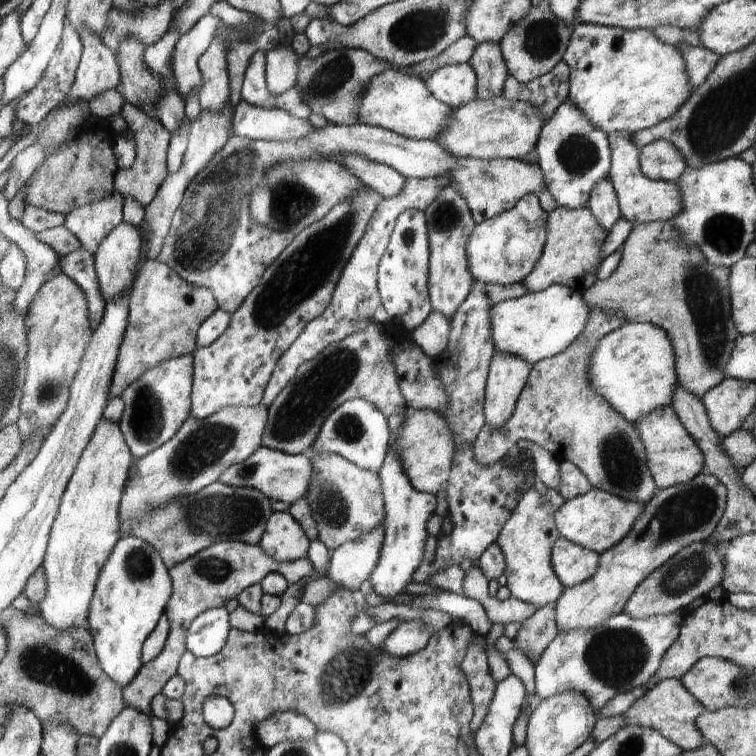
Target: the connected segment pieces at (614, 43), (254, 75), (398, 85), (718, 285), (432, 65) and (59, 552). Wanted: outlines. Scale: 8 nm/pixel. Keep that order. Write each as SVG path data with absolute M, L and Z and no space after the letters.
M576 23L572 30L569 49L567 50L564 61L569 67L569 100L575 103L575 106L585 115L586 119L602 130L602 133L634 133L638 130L650 129L652 126L658 125L658 122L665 121L673 117L681 106L689 99L693 88L689 86L689 74L685 68L685 60L682 59L678 48L663 44L650 29L631 29L625 30L622 28Z
M257 51L250 60L241 85L241 99L248 104L266 109L276 109L276 96L266 86L265 54Z
M390 66L370 80L358 110L361 124L376 126L396 132L410 139L437 140L438 134L447 123L452 108L440 103L425 86L424 81L414 75L407 75L398 68Z
M655 221L652 223L642 223L634 225L630 230L630 235L622 248L622 259L616 270L606 280L596 280L589 288L586 288L581 294L581 298L585 299L585 304L590 309L599 309L612 317L621 317L629 322L636 323L653 323L655 326L661 327L666 335L669 336L670 343L673 344L673 354L676 356L676 378L681 383L682 387L686 387L691 393L702 399L705 393L709 393L711 389L716 387L725 376L726 362L732 353L735 342L737 341L736 327L733 324L732 307L729 296L729 268L711 266L706 260L705 256L701 254L697 247L686 247L681 244L679 240L679 233L670 221Z
M466 34L453 45L448 46L440 55L421 61L413 66L414 69L419 69L420 73L432 73L441 67L453 63L469 63L472 54L474 53L477 43Z
M104 419L70 482L45 561L49 590L41 603L41 615L62 631L90 626L98 582L123 538L121 505L136 460L121 424Z

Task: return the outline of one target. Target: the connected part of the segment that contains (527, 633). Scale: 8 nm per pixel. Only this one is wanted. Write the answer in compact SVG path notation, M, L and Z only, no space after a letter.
M552 603L536 610L530 618L524 620L513 640L524 655L536 664L558 634L555 624L555 604Z

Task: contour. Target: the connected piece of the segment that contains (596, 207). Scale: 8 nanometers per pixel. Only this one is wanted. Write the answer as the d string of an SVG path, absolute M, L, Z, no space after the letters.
M608 179L594 188L587 208L593 212L594 219L606 233L615 230L614 224L620 220L621 210L613 184Z

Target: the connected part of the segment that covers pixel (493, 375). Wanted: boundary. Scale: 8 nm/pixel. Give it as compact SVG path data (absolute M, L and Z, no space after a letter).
M496 353L489 367L484 405L485 425L492 431L501 430L510 422L531 372L532 365L527 361Z

